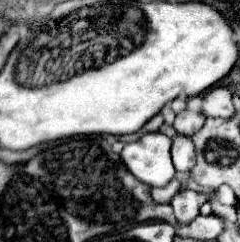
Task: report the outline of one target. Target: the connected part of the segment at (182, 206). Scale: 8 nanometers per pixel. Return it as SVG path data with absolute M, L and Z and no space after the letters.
M181 190L177 192L170 204L175 207L178 212L178 222L181 224L189 224L199 215L199 206L207 200L205 194L199 194L195 190Z

